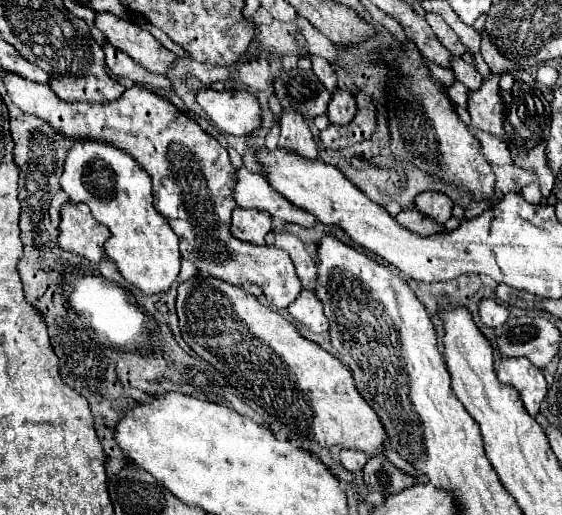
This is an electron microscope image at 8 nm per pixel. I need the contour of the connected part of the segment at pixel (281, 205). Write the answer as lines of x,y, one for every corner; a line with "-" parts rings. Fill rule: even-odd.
240,166
236,170
236,184
232,190
232,198
236,206
248,208
248,210
264,210
272,218
294,222
304,228
316,226
316,218
308,214
306,210
300,210
292,206
282,194
278,194
262,174
248,172
246,166

